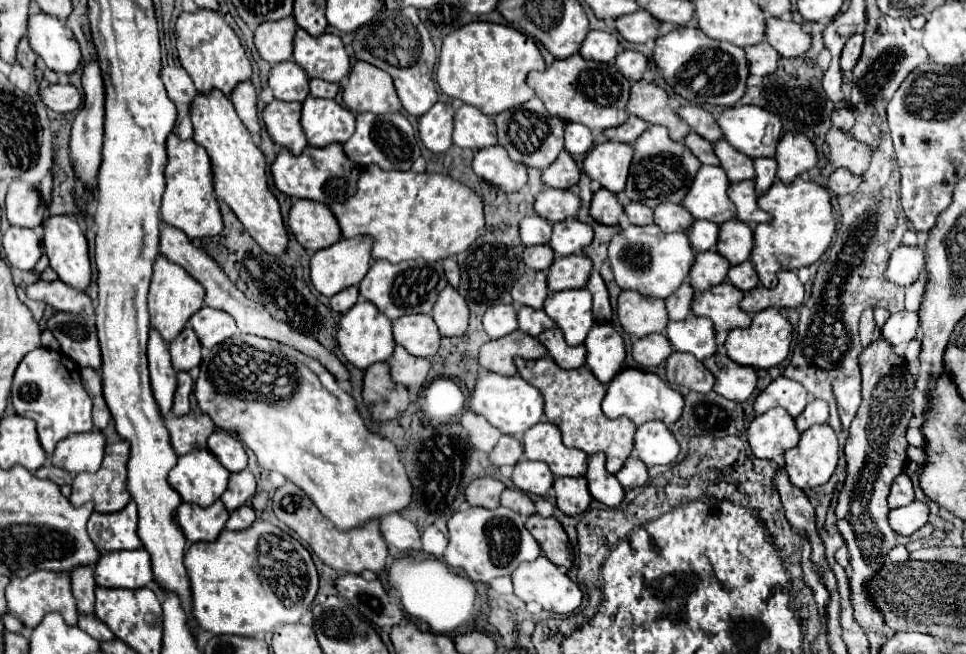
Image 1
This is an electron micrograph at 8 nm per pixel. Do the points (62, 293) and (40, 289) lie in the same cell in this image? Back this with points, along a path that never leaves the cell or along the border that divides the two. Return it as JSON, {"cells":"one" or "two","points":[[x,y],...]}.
{"cells":"one","points":[[51,291]]}

